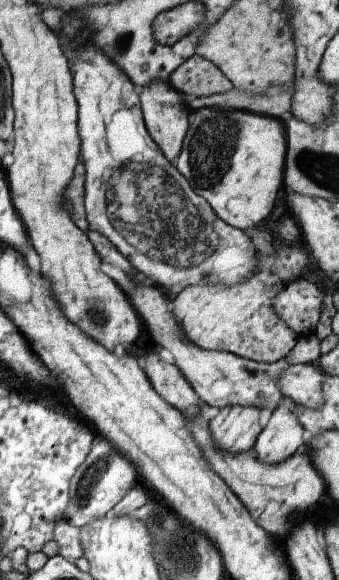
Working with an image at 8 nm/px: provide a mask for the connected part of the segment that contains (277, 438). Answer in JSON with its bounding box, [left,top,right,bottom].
[253,394,306,464]

